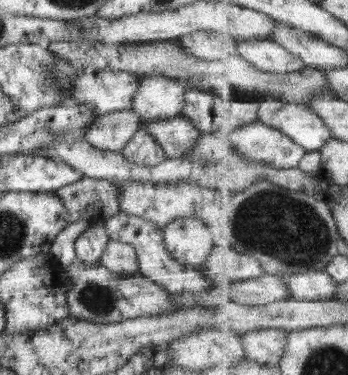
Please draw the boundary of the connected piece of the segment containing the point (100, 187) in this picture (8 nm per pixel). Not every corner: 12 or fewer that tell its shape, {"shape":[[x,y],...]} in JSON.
{"shape":[[83,177],[55,193],[66,225],[120,212],[113,180]]}

